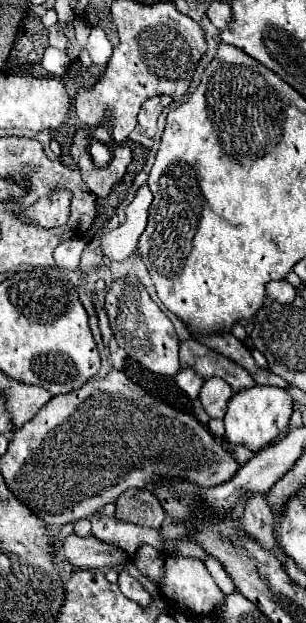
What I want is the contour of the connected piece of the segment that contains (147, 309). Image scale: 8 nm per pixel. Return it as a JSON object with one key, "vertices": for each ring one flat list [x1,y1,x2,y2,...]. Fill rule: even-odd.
{"vertices":[[137,277,113,281,105,297,105,311,109,315,109,323,119,347,133,355,139,365,143,365,151,373,165,377,173,377,181,371,179,337,175,333,175,327,171,319,155,305,155,301,149,297,147,289,141,285]]}

